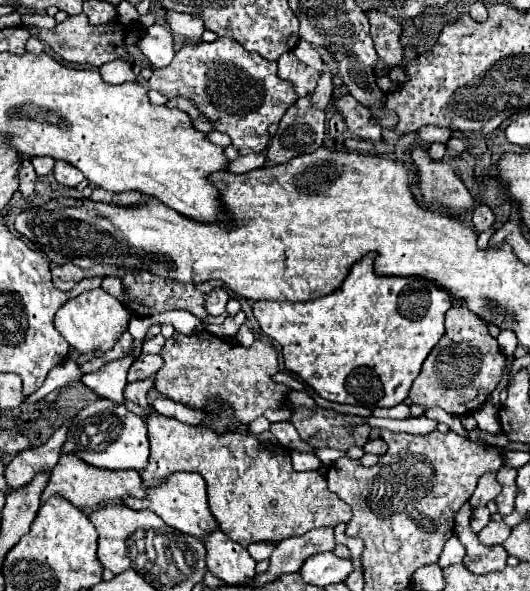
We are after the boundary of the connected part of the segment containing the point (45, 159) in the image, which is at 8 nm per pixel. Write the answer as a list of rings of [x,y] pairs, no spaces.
[[[35,156],[35,158],[31,158],[31,162],[35,166],[37,176],[49,174],[53,170],[53,164],[55,164],[55,160],[51,160],[51,156]]]

